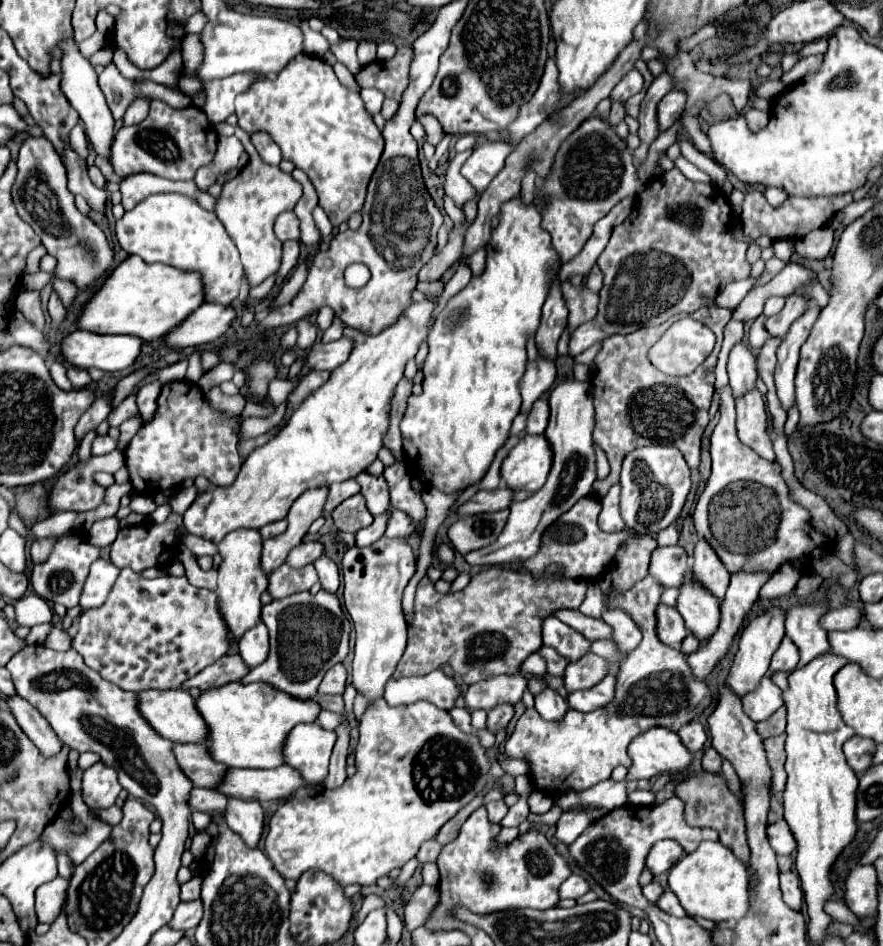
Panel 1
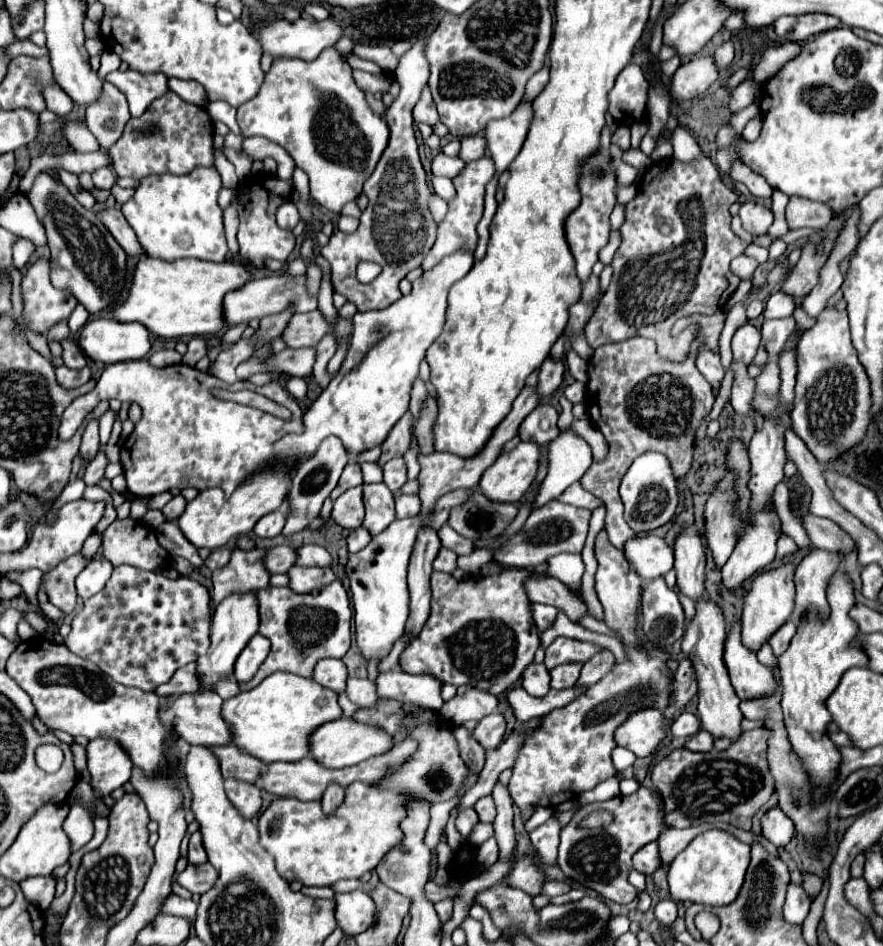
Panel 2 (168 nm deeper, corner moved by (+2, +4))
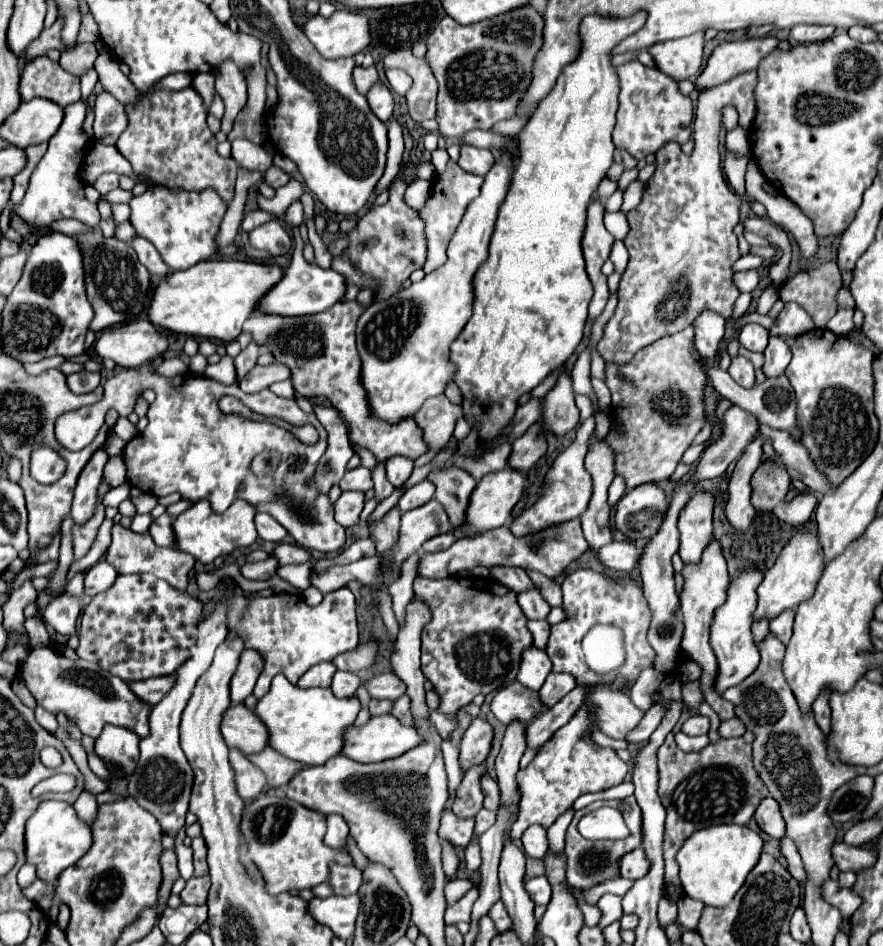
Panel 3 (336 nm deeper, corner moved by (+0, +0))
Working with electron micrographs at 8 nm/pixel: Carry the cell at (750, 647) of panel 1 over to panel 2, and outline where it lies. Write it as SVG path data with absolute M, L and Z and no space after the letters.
M787 562L781 568L775 570L767 570L761 572L755 580L753 586L749 590L749 594L745 596L745 604L743 604L743 614L741 614L741 626L743 626L743 644L751 650L759 650L761 644L765 640L769 640L769 636L783 626L795 608L795 564Z

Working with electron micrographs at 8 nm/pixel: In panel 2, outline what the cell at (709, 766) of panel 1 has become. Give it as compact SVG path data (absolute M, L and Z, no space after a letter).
M699 730L695 736L691 736L685 742L685 746L687 746L687 750L693 750L693 752L711 752L713 750L713 736L709 732Z

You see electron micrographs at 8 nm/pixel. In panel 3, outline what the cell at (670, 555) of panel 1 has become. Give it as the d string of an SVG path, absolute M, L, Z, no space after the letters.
M611 542L599 552L599 560L609 570L617 572L633 572L639 566L641 560L641 548L637 548L633 542Z

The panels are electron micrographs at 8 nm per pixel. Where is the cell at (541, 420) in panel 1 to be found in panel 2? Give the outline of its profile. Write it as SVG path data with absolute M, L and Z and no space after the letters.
M539 404L519 426L519 438L523 442L535 442L539 446L555 440L559 436L557 410L551 404Z

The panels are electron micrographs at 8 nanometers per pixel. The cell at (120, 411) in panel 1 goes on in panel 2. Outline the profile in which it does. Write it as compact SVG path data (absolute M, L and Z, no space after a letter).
M113 410L105 412L105 414L99 418L99 434L101 434L101 446L105 446L105 444L107 444L107 440L109 440L109 434L111 434L111 426L113 426L113 422L115 422L115 412L113 412Z

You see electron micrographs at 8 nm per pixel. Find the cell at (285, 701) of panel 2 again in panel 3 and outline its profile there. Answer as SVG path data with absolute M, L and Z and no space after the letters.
M277 674L271 682L271 690L259 698L253 712L265 724L269 734L269 748L285 758L301 762L305 766L319 766L337 756L343 746L343 730L351 726L361 710L359 698L337 698L331 688L299 688L285 676Z

